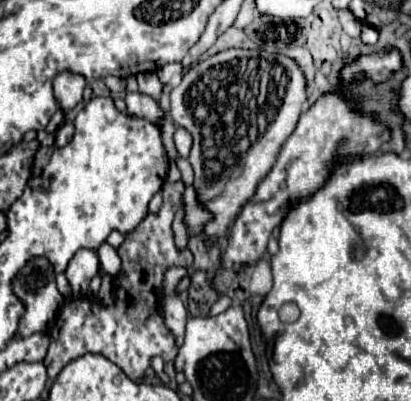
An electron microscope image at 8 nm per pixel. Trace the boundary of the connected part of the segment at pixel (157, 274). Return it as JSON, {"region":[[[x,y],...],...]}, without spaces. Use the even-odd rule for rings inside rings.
{"region":[[[165,182],[163,184],[163,206],[156,214],[148,213],[135,230],[125,234],[123,244],[117,248],[121,256],[121,274],[115,276],[117,290],[115,300],[109,306],[103,306],[99,300],[85,296],[85,298],[71,298],[65,302],[57,318],[49,324],[47,336],[51,340],[49,352],[43,360],[51,384],[57,374],[67,366],[71,360],[93,352],[103,354],[111,362],[115,362],[133,382],[141,382],[145,370],[151,366],[153,356],[161,356],[165,362],[175,358],[173,354],[173,334],[165,326],[163,316],[159,312],[157,296],[163,296],[163,274],[171,266],[191,266],[193,254],[189,248],[179,250],[173,242],[171,222],[175,212],[181,206],[183,196],[183,182]],[[125,288],[131,288],[131,296]]]}

